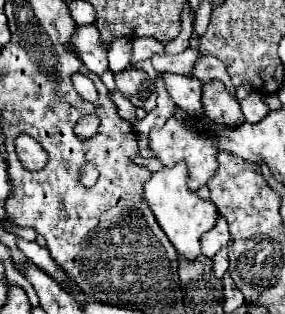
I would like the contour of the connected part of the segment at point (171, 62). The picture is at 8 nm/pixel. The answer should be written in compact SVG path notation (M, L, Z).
M187 48L178 55L155 54L151 58L154 69L161 72L171 72L181 75L193 76L193 67L198 59L199 52L196 49Z

